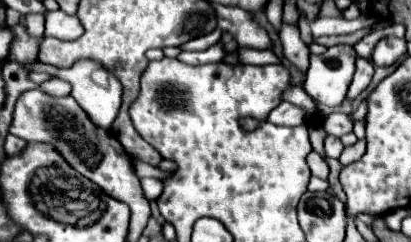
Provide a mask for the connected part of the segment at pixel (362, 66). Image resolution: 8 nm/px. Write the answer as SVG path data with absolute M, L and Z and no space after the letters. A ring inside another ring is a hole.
M358 57L356 59L356 73L354 73L354 79L352 79L352 83L350 83L350 87L348 87L348 93L346 93L346 97L350 99L350 101L354 101L368 85L370 85L370 81L372 81L372 63L368 61L368 59L362 59L362 57Z

